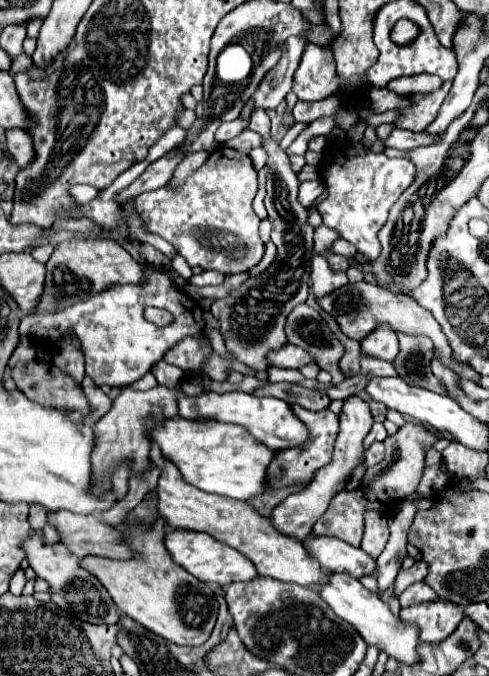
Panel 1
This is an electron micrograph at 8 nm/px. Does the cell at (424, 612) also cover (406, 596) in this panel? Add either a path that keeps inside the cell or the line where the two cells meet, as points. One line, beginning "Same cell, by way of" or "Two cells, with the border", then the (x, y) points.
Two cells, with the border (402, 608), (405, 608), (406, 606), (412, 604), (419, 604), (425, 601), (437, 600), (440, 598)

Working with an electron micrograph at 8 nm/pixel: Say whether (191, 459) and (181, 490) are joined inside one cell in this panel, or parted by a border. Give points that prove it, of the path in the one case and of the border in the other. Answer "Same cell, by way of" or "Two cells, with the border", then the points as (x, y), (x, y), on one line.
Two cells, with the border (171, 460), (183, 474), (183, 479), (202, 491)

